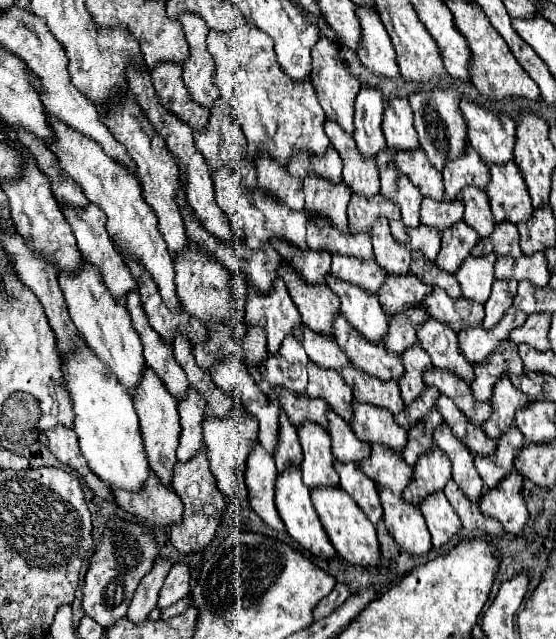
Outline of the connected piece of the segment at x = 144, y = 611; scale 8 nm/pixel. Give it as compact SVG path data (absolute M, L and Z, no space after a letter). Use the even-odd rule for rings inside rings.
M158 558L154 568L150 570L150 574L146 574L146 578L140 582L138 590L134 592L134 600L130 604L130 612L128 612L128 620L132 622L142 622L148 618L150 610L156 608L158 604L158 594L162 590L164 584L164 576L168 574L172 566L172 560L168 558Z

